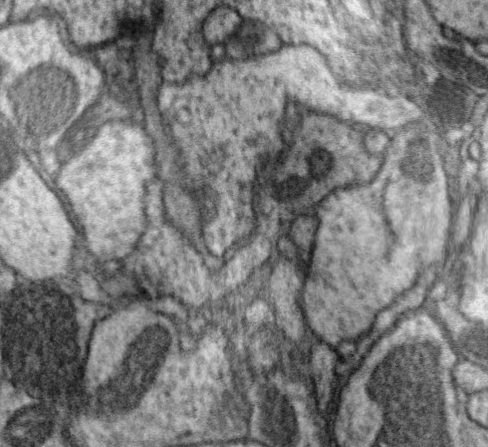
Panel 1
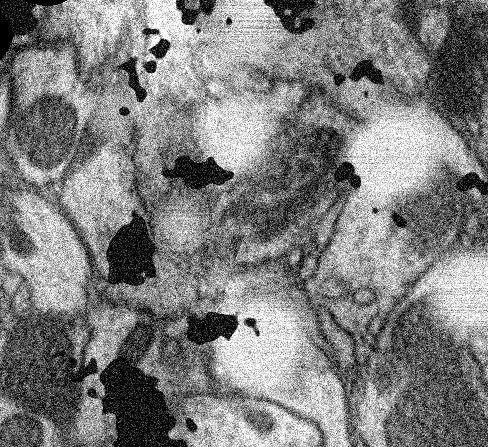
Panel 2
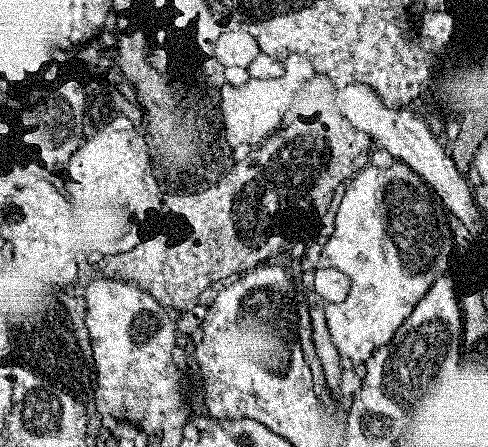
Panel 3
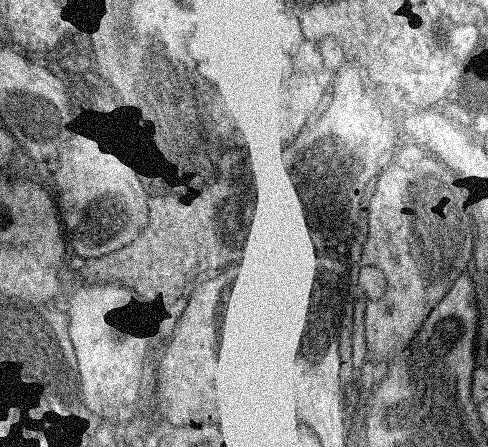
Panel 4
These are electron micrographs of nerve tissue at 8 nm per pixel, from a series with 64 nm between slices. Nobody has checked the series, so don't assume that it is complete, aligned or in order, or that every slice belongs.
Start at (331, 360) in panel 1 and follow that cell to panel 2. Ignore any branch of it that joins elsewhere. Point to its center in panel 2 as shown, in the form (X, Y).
(342, 341)

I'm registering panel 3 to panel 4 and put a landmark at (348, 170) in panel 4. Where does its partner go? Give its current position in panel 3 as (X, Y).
(326, 164)

